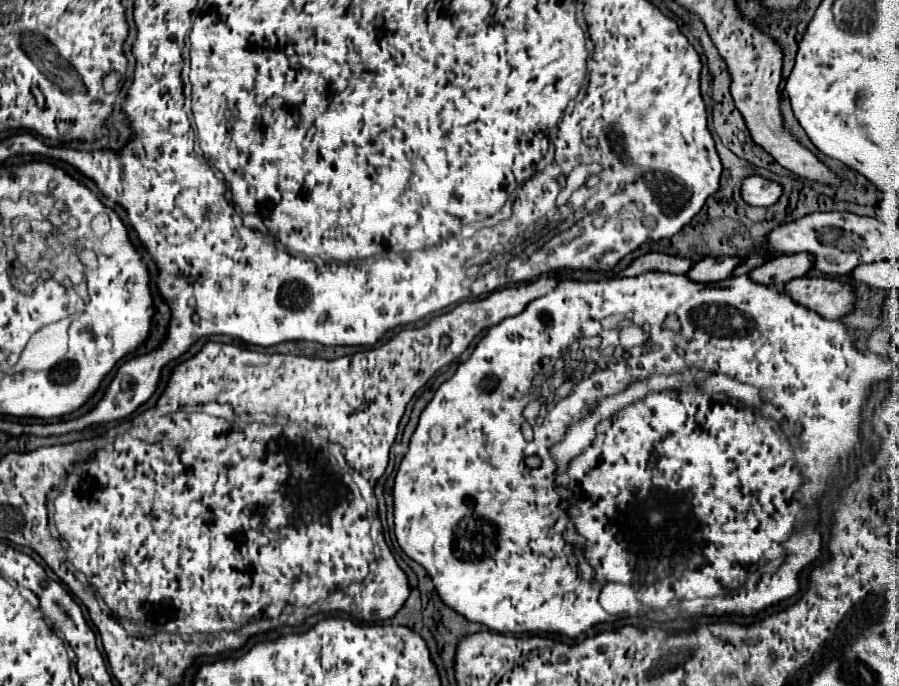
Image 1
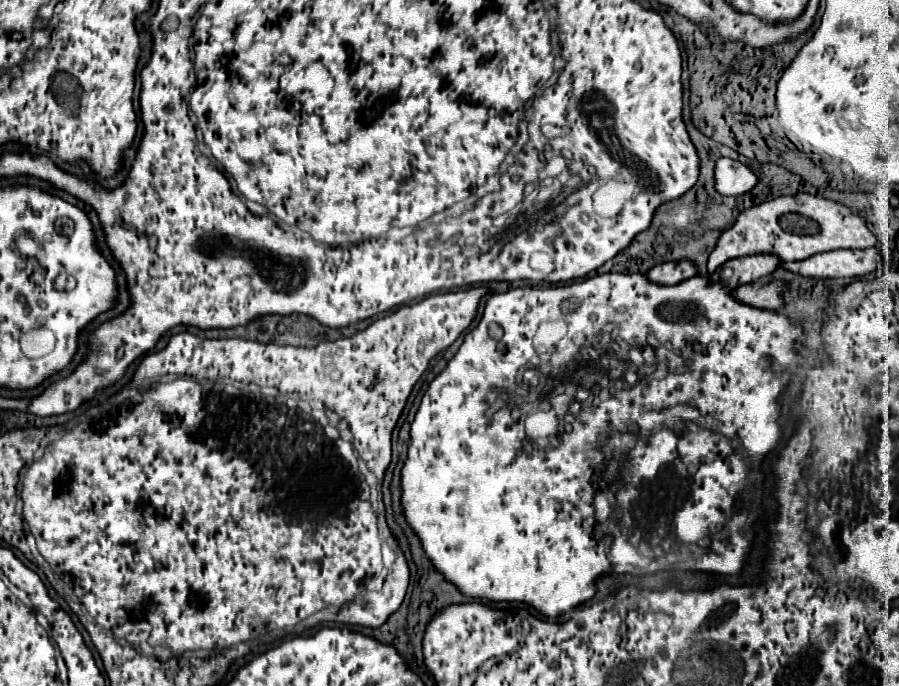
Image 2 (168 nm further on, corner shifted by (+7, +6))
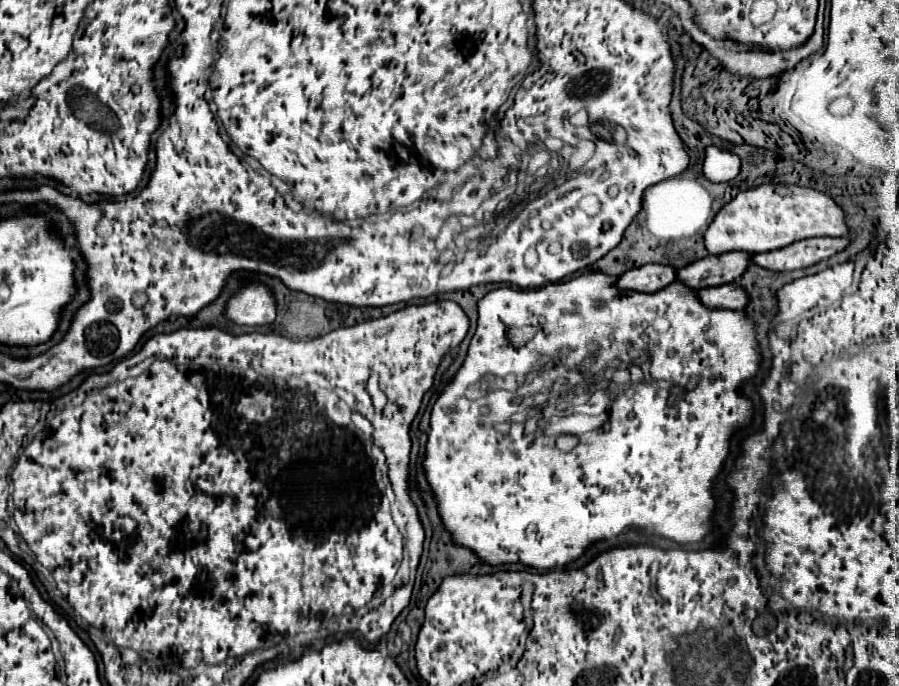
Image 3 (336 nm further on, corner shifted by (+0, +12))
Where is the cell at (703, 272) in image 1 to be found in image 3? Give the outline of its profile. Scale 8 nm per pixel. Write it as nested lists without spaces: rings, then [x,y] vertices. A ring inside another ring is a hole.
[[[645,264],[641,268],[633,268],[619,276],[619,286],[625,290],[639,290],[639,292],[655,292],[663,286],[669,286],[677,280],[677,268],[667,264]]]

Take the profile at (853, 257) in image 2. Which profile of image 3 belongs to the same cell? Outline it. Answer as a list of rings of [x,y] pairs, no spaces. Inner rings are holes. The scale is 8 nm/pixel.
[[[809,238],[795,242],[783,250],[771,250],[767,254],[753,254],[753,264],[767,270],[801,270],[843,252],[849,246],[849,238]]]

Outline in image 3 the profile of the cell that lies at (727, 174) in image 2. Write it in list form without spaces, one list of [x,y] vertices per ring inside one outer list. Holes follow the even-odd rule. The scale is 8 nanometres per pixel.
[[[709,146],[705,150],[703,174],[711,182],[729,182],[741,172],[741,158],[735,152]]]

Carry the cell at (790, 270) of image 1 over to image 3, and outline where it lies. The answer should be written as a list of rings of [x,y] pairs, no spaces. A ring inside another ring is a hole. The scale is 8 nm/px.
[[[725,252],[719,256],[707,256],[681,268],[677,280],[687,282],[687,286],[691,286],[693,290],[729,284],[739,280],[747,272],[751,258],[753,254],[747,252]]]

